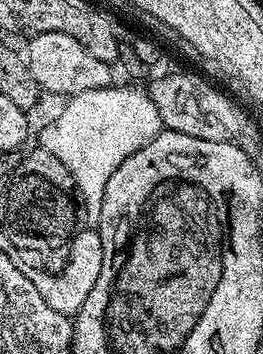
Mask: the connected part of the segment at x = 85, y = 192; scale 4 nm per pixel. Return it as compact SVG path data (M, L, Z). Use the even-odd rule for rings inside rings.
M118 85L97 88L76 93L63 105L55 119L42 127L38 144L69 168L82 206L84 203L87 207L87 217L91 220L88 222L98 223L101 219L105 186L110 176L129 155L147 146L162 132L162 121L150 94L144 88L141 90Z

